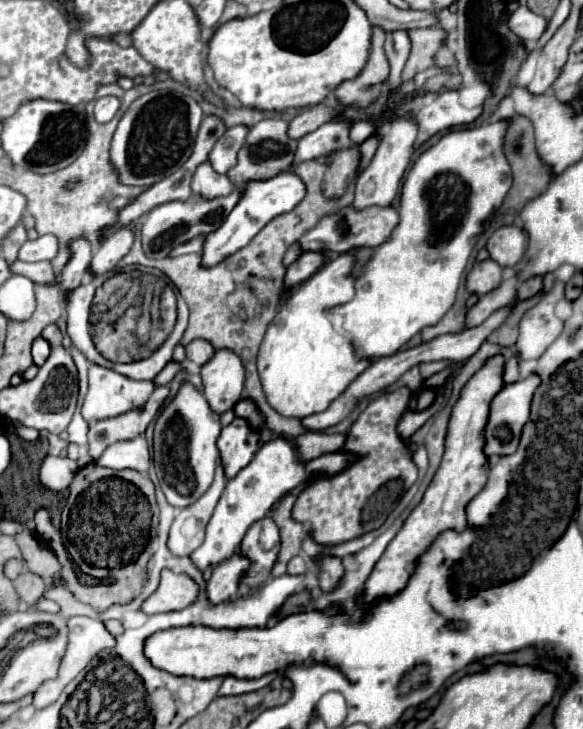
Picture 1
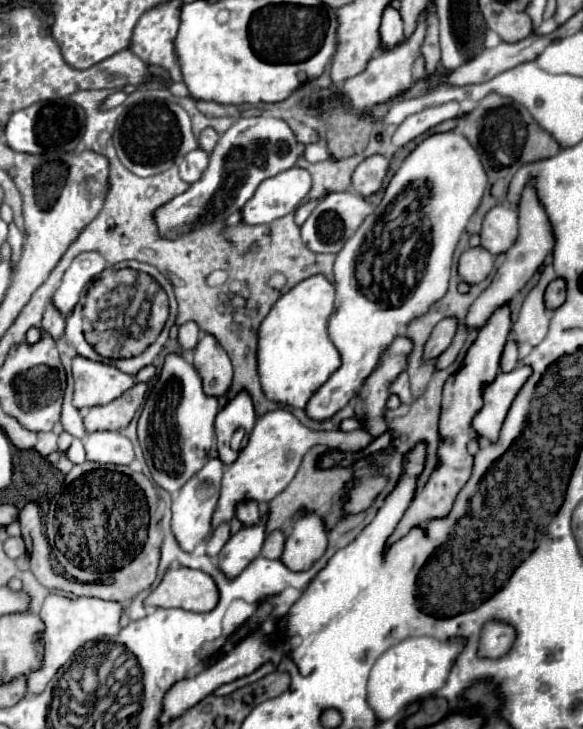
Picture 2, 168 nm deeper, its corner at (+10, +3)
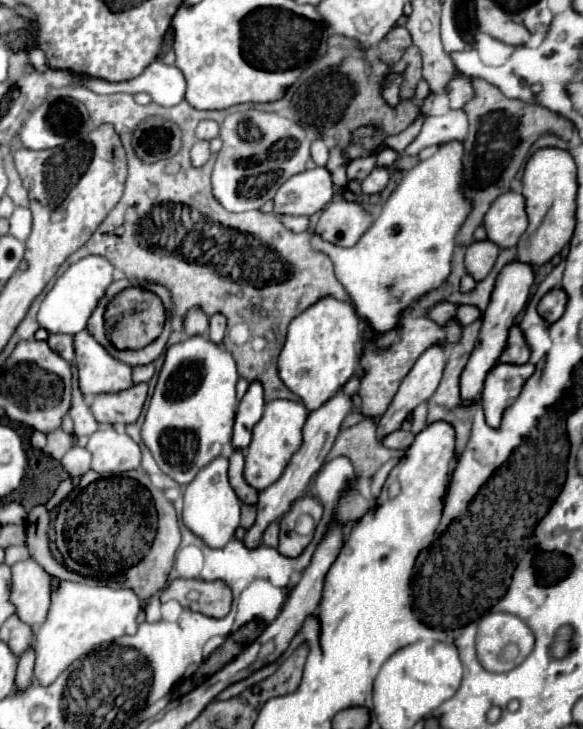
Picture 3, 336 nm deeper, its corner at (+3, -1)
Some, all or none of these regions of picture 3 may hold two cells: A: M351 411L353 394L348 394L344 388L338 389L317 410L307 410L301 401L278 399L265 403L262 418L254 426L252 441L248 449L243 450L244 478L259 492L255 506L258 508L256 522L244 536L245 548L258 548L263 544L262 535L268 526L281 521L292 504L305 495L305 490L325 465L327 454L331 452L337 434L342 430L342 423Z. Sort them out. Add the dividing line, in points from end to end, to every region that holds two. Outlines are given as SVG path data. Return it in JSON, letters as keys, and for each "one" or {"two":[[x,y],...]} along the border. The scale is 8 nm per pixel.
{"A":{"two":[[310,411],[302,427],[300,446],[284,466],[277,479],[259,493]]}}

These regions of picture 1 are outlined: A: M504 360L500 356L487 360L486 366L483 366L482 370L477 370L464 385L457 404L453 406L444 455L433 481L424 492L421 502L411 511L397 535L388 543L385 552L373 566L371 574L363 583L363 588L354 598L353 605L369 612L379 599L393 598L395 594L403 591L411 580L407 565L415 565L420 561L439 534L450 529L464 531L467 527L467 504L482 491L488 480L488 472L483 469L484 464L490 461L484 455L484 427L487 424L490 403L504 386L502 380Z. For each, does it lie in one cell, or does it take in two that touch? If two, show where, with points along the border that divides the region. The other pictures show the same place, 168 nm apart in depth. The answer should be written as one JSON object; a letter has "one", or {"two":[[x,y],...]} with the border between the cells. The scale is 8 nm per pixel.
{"A":"one"}

